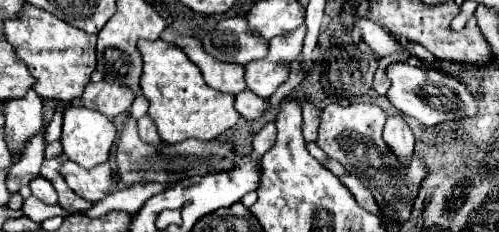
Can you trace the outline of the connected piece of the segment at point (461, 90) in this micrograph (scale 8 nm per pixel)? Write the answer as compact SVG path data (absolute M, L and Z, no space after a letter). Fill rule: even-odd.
M395 62L387 70L387 76L391 80L391 88L387 94L389 102L403 114L419 120L423 126L437 126L449 120L477 116L477 100L473 98L473 94L461 82L453 78L445 78L435 70L415 68L405 62Z

